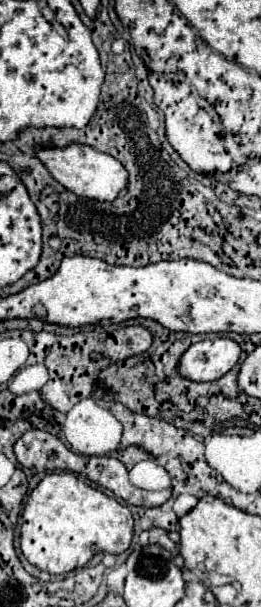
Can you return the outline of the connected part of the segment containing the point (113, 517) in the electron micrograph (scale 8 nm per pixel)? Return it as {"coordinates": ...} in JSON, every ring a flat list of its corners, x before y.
{"coordinates":[[50,472,46,474,38,486,30,492,24,512,22,512,22,526,20,526,20,548,26,560,50,574,66,574,74,568,84,566,94,552,108,550,112,554,120,554,130,546,132,540,132,514,128,506,118,504,114,498,106,496,102,490,88,486,84,480,70,472]]}

